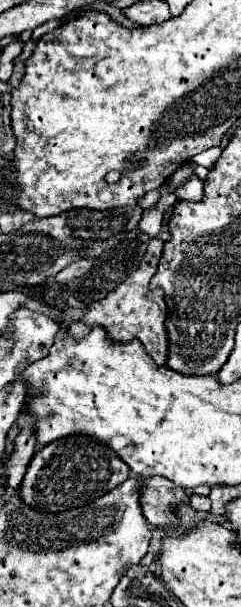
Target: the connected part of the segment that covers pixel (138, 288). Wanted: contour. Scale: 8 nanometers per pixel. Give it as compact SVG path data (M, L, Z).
M151 238L149 240L147 252L145 252L139 268L127 280L123 280L117 290L109 292L103 300L91 304L83 320L73 322L69 326L69 332L71 332L73 338L83 338L89 332L91 326L103 326L103 328L107 328L107 332L109 332L109 336L113 340L127 342L131 338L139 338L141 344L145 346L145 350L149 352L149 356L159 366L167 364L167 358L169 358L169 338L167 338L167 328L165 328L165 320L167 320L165 292L161 292L163 288L149 290L149 280L157 272L157 264L159 264L159 258L161 258L163 244L165 242L161 238Z

